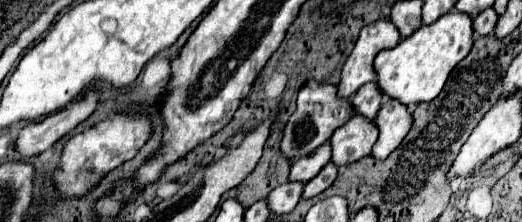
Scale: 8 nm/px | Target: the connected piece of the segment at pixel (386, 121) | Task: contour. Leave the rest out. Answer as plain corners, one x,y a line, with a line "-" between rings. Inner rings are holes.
384,98
382,108
374,118
374,124
378,126
378,140
372,148
372,156
376,160
384,160
408,134
412,126
412,114
408,112
408,108
398,104
398,100

